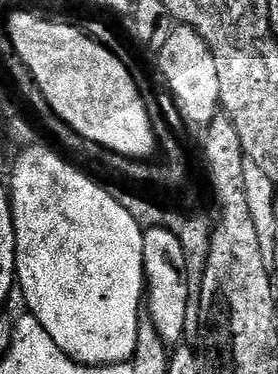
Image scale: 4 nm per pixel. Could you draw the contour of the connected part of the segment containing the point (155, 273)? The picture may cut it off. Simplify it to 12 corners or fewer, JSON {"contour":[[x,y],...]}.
{"contour":[[177,234],[143,237],[147,309],[166,345],[182,342],[189,286]]}

